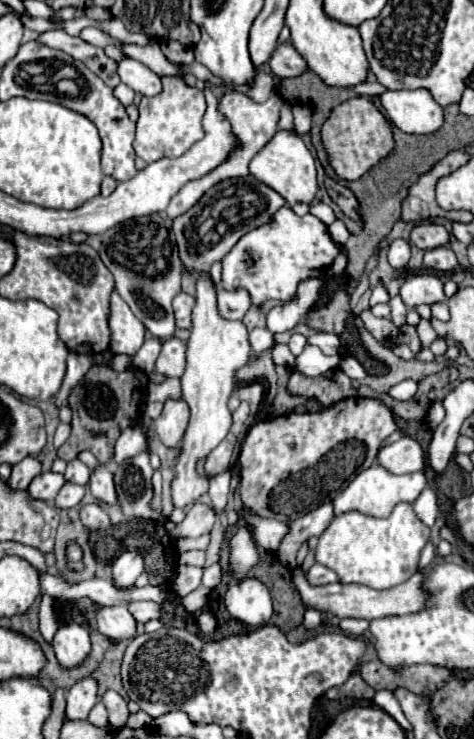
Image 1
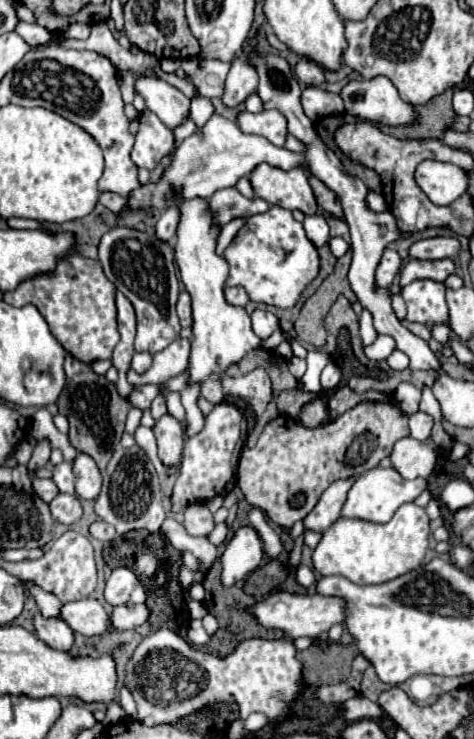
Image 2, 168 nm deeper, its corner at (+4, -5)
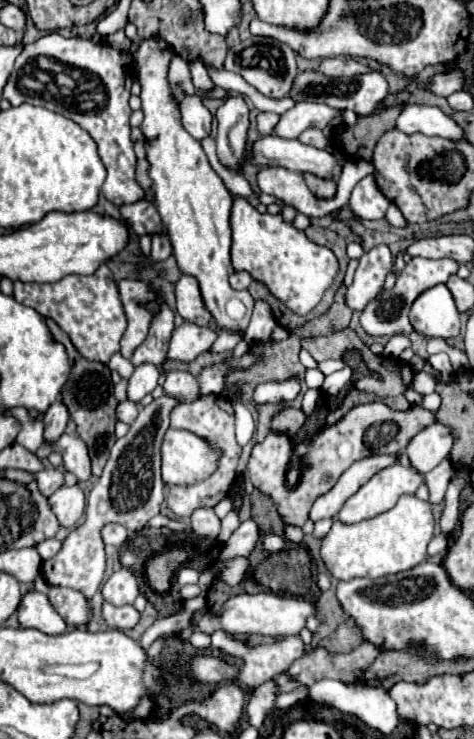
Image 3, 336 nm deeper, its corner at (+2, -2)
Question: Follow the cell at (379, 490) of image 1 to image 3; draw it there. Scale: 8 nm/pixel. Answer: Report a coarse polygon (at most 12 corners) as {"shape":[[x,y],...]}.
{"shape":[[383,468],[345,502],[337,518],[353,524],[415,494],[423,474]]}

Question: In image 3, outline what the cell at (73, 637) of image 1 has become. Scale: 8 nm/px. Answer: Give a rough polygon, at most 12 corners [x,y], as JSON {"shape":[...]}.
{"shape":[[41,592],[25,594],[17,612],[23,628],[51,636],[67,630],[65,620]]}

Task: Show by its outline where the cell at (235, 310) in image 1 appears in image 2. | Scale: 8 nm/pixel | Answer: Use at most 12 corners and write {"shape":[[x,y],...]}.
{"shape":[[227,287],[229,303],[245,307],[249,295],[243,287]]}

